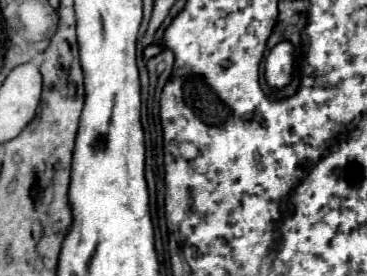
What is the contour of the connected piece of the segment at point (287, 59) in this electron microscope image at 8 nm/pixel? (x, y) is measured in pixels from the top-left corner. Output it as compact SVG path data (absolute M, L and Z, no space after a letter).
M281 41L277 47L271 49L265 65L265 77L271 87L283 87L291 81L295 65L295 49L291 43Z

